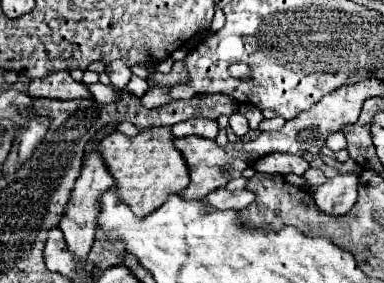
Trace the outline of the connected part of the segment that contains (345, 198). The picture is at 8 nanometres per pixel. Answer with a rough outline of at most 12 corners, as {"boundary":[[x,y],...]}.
{"boundary":[[337,173],[313,191],[323,213],[345,215],[357,201],[359,173]]}

